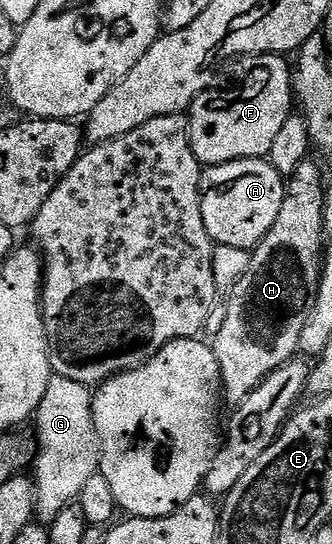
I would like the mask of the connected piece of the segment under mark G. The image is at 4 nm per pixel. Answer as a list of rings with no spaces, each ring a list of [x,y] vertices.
[[[53,375],[48,381],[46,395],[36,408],[36,437],[34,436],[34,480],[36,483],[35,516],[50,523],[67,505],[79,498],[82,487],[100,472],[100,444],[92,418],[93,390],[74,379]]]

